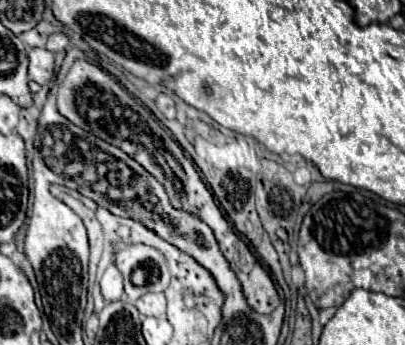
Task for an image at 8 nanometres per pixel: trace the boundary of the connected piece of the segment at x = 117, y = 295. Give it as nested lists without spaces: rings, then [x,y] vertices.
[[[109,269],[101,277],[101,293],[105,301],[115,301],[123,297],[123,275],[117,269]]]

